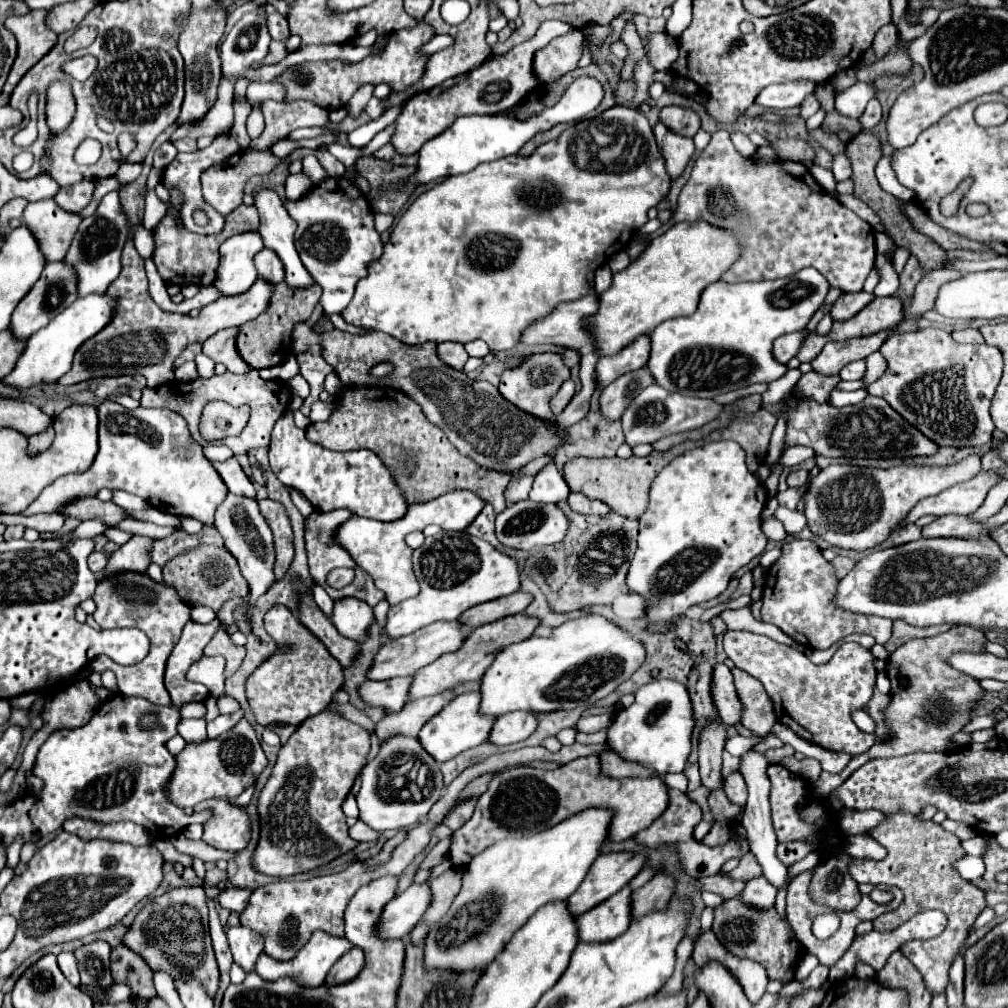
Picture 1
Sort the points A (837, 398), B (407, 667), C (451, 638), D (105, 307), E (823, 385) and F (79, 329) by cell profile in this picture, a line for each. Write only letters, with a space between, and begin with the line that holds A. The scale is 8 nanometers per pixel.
A
B C
D F
E

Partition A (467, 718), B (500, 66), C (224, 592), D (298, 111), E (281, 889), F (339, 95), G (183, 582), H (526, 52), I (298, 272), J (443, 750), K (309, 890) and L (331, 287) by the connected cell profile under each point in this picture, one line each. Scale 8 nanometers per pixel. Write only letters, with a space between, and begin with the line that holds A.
A J
B H
C G
D
E K
F
I
L

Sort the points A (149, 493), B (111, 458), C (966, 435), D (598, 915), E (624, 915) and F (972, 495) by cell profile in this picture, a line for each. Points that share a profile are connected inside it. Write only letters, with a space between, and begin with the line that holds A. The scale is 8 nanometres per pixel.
A B
C
D E
F

